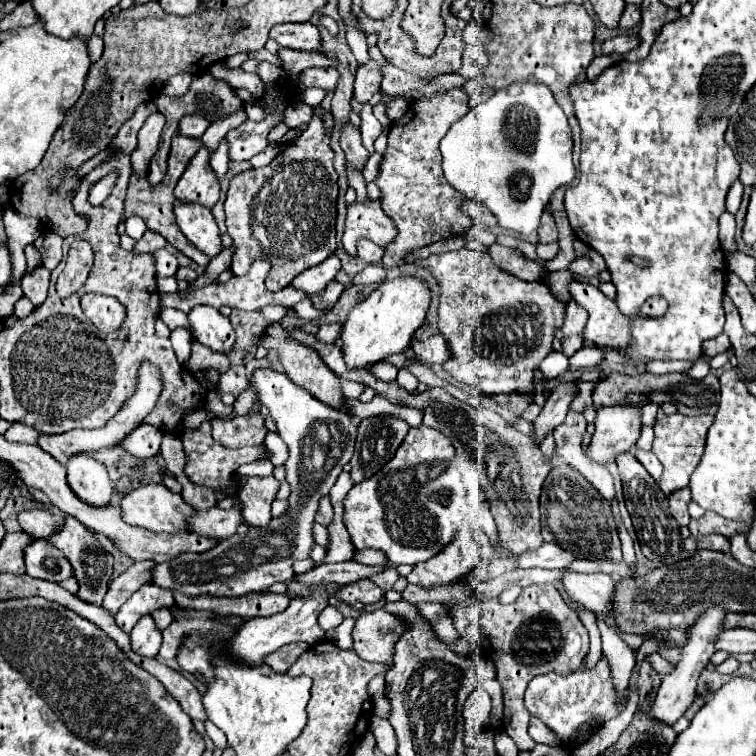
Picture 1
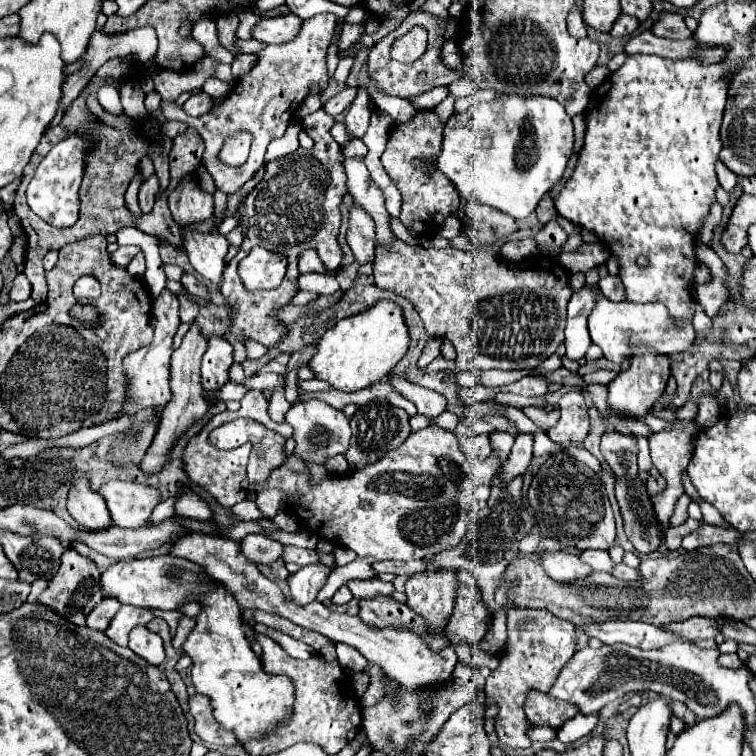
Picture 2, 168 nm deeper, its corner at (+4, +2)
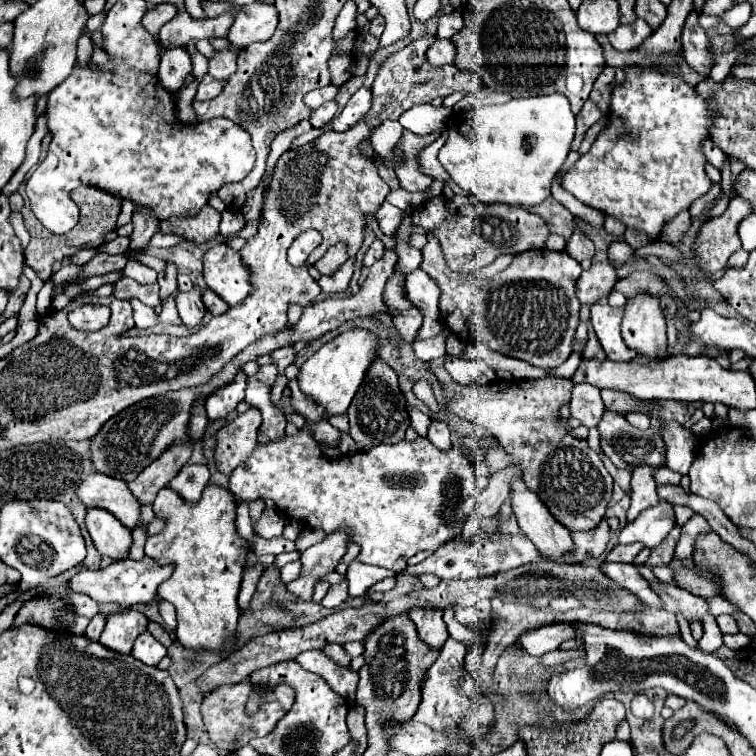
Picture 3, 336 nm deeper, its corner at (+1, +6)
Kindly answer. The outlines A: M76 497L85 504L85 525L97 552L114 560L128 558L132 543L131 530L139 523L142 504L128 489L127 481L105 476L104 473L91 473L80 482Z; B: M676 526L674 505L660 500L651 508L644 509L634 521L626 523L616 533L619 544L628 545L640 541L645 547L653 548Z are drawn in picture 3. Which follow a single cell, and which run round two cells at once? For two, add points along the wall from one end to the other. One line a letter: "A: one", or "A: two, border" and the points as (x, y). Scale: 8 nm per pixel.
A: two, border (86, 508), (104, 508), (130, 530)
B: one

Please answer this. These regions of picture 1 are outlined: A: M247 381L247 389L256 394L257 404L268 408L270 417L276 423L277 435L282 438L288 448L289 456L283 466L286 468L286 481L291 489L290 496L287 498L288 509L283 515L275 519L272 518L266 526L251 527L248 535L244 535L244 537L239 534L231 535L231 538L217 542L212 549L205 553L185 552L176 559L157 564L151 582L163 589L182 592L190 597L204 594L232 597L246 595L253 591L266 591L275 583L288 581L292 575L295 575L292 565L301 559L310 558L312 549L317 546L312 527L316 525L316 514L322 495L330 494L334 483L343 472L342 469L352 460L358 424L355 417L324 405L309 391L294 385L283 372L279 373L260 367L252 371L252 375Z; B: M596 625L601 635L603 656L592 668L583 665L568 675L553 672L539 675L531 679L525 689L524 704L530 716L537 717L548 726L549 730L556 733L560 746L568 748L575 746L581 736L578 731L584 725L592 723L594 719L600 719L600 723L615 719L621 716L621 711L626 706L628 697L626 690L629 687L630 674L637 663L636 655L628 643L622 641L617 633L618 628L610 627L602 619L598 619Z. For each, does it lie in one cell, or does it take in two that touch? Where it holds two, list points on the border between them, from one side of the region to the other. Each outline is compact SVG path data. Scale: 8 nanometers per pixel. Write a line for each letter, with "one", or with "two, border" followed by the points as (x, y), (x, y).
A: one
B: two, border (603, 655), (609, 664), (615, 689), (620, 693), (625, 691)

